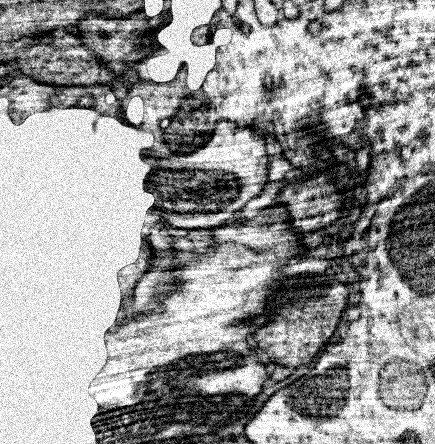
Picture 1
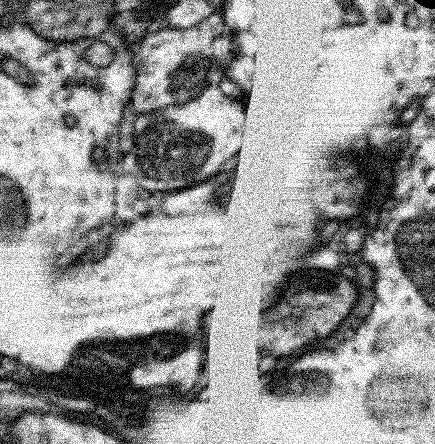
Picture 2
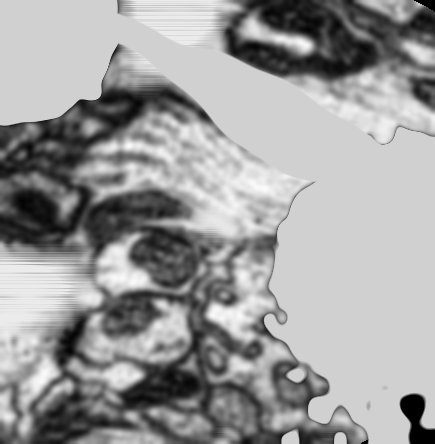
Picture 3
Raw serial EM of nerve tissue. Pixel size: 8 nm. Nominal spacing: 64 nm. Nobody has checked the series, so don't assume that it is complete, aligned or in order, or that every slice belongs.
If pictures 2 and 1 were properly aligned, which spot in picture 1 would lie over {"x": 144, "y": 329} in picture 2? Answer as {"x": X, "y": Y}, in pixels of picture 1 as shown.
{"x": 208, "y": 348}

